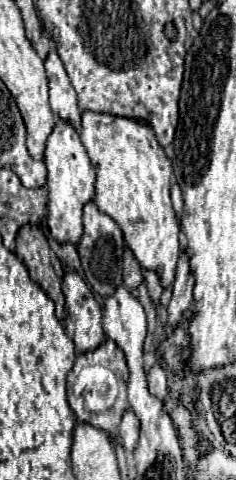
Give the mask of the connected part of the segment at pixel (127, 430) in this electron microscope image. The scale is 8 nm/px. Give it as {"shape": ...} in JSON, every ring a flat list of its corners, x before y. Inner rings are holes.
{"shape":[[126,409,126,411,124,411,122,423,120,423,118,431,120,431,122,445,124,445,126,453,132,453,134,447,136,447,136,441,138,441,138,431,140,431,140,421,138,421,138,417,134,415,132,409]]}

